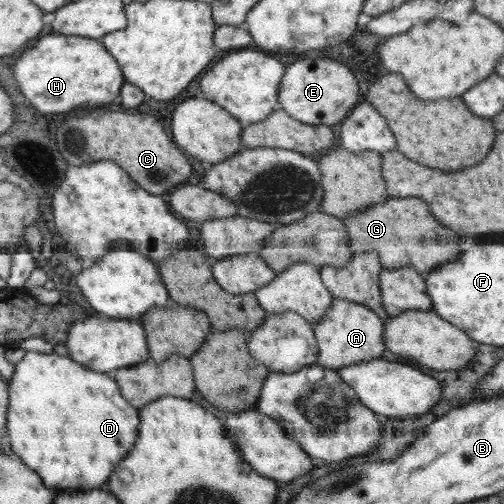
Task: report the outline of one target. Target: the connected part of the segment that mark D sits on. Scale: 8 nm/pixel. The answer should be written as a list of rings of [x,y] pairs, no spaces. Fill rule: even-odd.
[[[26,351],[22,361],[15,364],[9,381],[11,406],[8,409],[7,436],[14,454],[55,492],[105,488],[116,465],[134,449],[136,438],[139,438],[139,409],[123,398],[113,376],[92,370],[54,351],[50,354]]]

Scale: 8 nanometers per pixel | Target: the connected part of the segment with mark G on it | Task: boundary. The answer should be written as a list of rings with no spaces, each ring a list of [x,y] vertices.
[[[389,197],[380,204],[373,204],[357,212],[357,214],[353,214],[353,216],[349,216],[349,218],[344,218],[343,223],[349,234],[351,251],[360,253],[366,250],[377,250],[380,254],[379,261],[383,270],[392,271],[401,267],[412,267],[418,272],[418,275],[425,278],[428,273],[432,273],[432,270],[442,267],[444,262],[456,258],[458,252],[460,252],[458,234],[444,228],[442,224],[438,224],[436,218],[428,212],[428,204],[422,202],[420,198],[404,198],[404,200],[400,200],[400,198]]]

